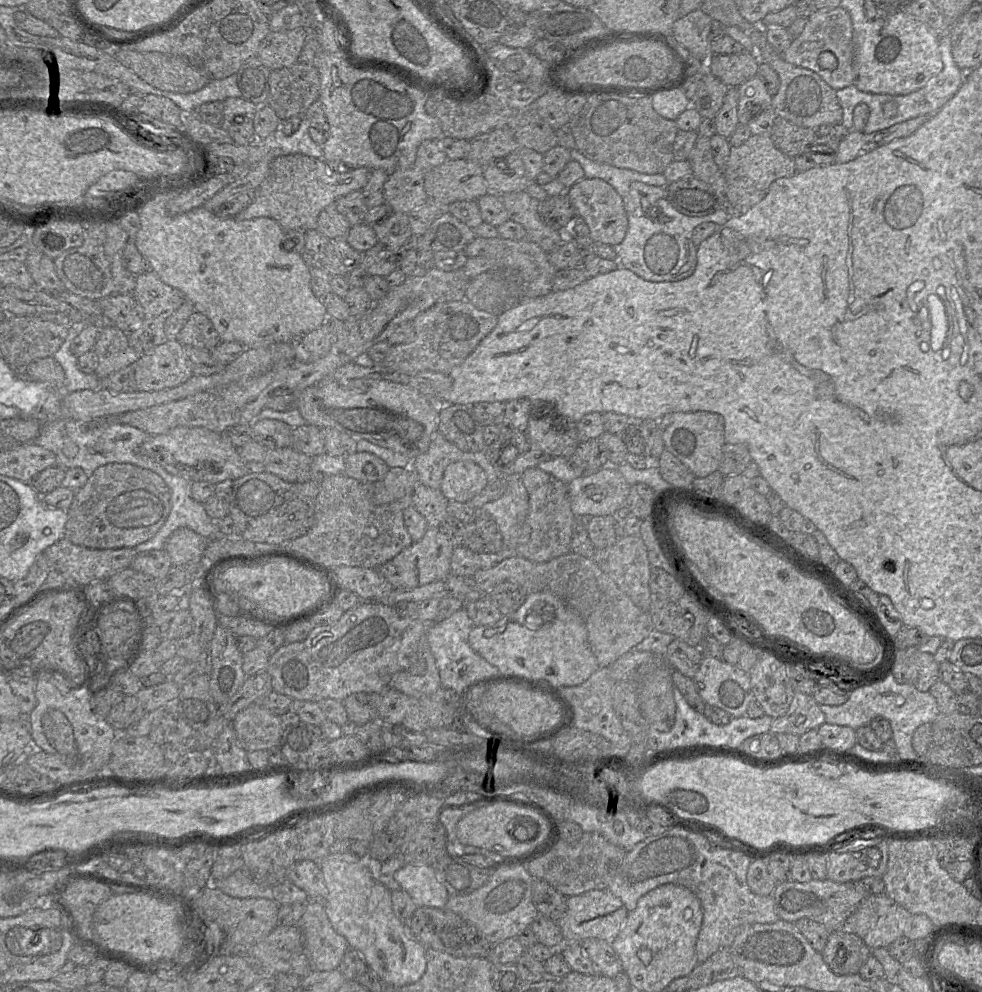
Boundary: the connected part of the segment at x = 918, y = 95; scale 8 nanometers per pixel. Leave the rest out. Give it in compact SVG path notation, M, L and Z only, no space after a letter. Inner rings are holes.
M949 36L939 38L939 51L943 62L942 70L930 78L924 87L912 93L906 95L867 93L859 90L854 84L837 90L836 95L843 111L841 124L849 131L853 130L853 111L860 103L868 105L870 111L868 121L863 129L863 132L867 134L884 130L919 116L933 115L938 112L957 93L965 79L965 72L954 62Z

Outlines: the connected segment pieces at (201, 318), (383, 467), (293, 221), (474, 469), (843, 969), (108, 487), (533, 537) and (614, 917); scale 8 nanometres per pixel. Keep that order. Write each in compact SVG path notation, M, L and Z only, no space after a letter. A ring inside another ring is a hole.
M194 311L177 336L184 346L212 351L220 342L220 336L212 321L204 314Z
M369 452L345 455L344 459L344 474L361 482L375 483L384 479L389 471L389 467L381 458Z
M301 154L279 155L270 165L264 182L253 192L252 203L235 218L250 220L259 217L274 219L285 231L316 230L318 216L328 206L354 191L361 191L367 184L372 170L355 168L334 170L324 159Z
M457 461L446 467L439 490L449 501L468 503L487 484L487 476L479 465L472 461Z
M841 930L831 932L824 950L824 962L837 975L858 974L872 950L856 934Z
M110 463L96 469L86 484L75 491L67 510L65 539L92 549L135 548L155 536L171 511L171 491L163 478L152 470L129 463Z
M538 467L525 470L520 478L529 497L527 518L531 533L527 543L516 547L515 554L534 562L547 562L569 553L577 517L571 510L567 484Z
M595 889L567 898L566 911L558 925L564 942L583 942L590 938L598 938L612 942L621 931L629 911L622 900L609 889Z

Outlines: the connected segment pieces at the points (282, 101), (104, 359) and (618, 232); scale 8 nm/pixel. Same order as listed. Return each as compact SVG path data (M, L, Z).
M295 63L290 67L271 70L267 105L281 121L303 116L319 99L320 75L314 65Z
M111 323L100 328L94 351L97 355L94 374L101 381L110 374L136 363L141 355L130 346L128 333Z
M583 178L566 190L576 216L583 218L589 227L589 236L595 243L616 246L628 230L628 218L622 197L607 182L598 178Z

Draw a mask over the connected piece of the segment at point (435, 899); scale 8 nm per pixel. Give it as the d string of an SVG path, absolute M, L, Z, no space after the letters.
M406 864L394 877L418 907L445 908L450 895L432 865Z

